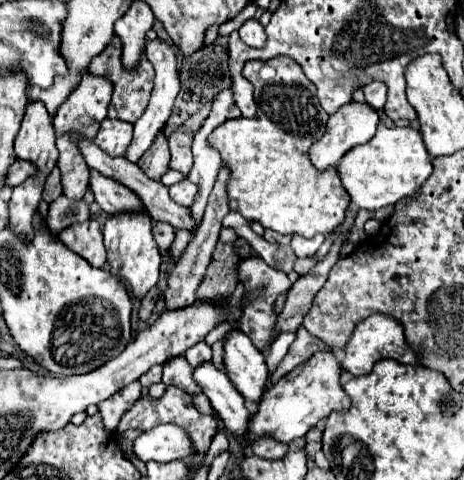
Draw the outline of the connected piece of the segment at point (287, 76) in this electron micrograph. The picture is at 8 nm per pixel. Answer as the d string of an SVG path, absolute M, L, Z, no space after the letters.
M277 56L267 64L275 68L275 76L271 80L263 80L259 76L263 62L247 62L243 68L243 76L255 88L255 118L227 120L209 134L211 146L215 146L221 152L223 164L231 168L231 178L227 184L229 208L239 212L243 218L257 220L265 228L271 228L279 234L301 234L303 238L313 238L315 234L333 234L345 222L351 198L347 196L347 190L343 190L337 168L331 166L331 170L319 172L311 164L311 158L307 158L307 150L311 148L311 144L323 136L329 114L323 110L317 98L315 84L307 80L307 76L295 60L287 56Z

